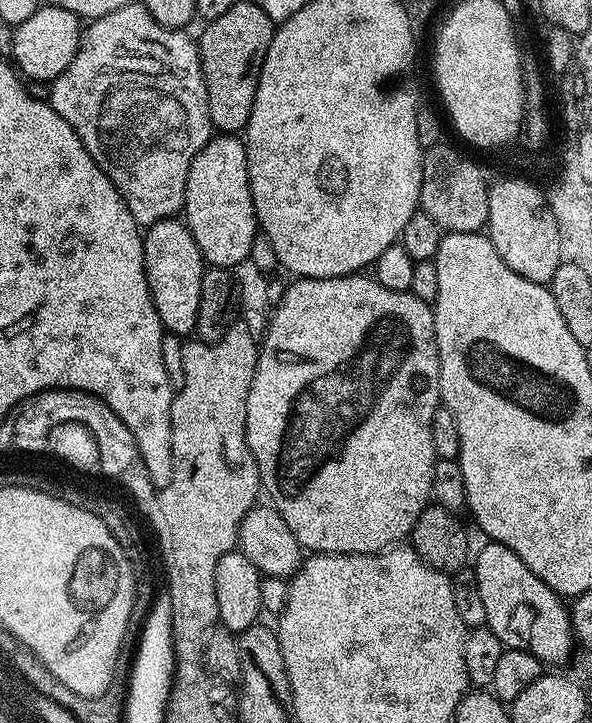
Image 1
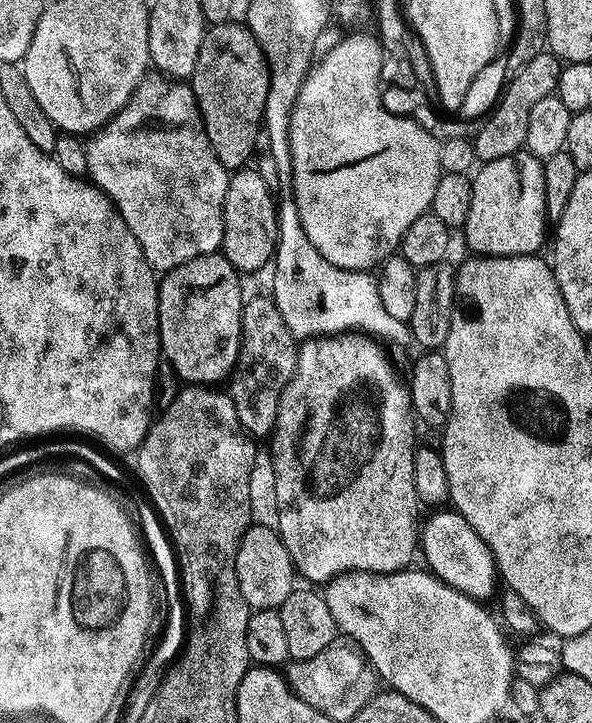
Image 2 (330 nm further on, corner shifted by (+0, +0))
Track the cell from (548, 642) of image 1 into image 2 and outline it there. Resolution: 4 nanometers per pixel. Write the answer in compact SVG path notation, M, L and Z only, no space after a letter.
M435 512L438 513L422 524L422 556L424 552L424 560L428 563L425 564L427 571L470 599L488 602L492 595L497 595L496 584L498 585L496 563L490 554L490 546L486 546L482 538L478 538L470 522L466 522L460 512Z

